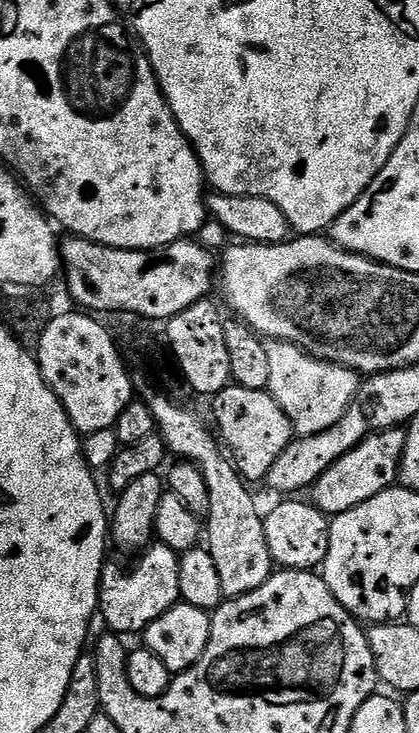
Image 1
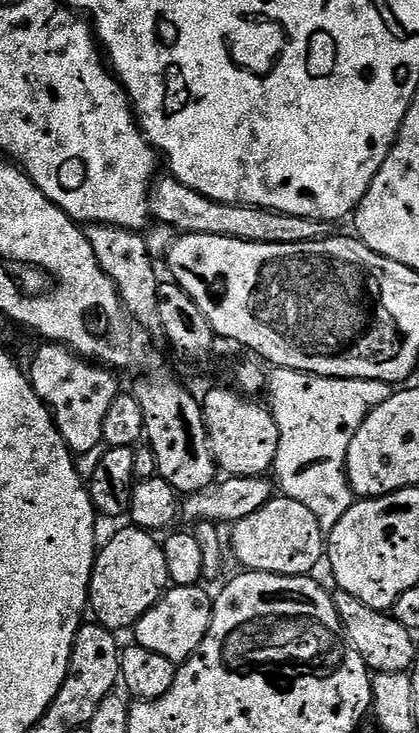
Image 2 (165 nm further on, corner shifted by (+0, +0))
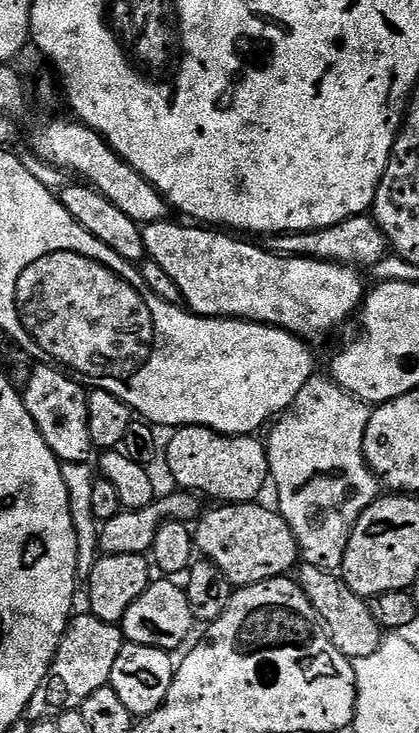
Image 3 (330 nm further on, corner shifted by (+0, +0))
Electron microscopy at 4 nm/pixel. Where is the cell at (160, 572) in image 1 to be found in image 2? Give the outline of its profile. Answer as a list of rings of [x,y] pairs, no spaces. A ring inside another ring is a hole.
[[[127,527],[121,532],[114,533],[105,544],[103,541],[102,547],[96,554],[92,581],[88,587],[88,602],[91,615],[92,612],[96,615],[93,616],[95,623],[110,629],[113,634],[120,634],[123,628],[135,629],[136,624],[142,618],[142,614],[146,614],[146,610],[153,608],[170,587],[163,543],[144,528]]]

